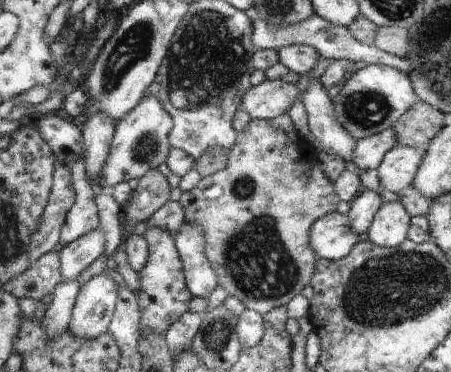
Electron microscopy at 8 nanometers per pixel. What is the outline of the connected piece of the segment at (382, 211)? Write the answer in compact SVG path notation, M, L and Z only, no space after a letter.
M387 201L373 215L364 237L379 247L397 247L406 238L409 219L400 201Z

